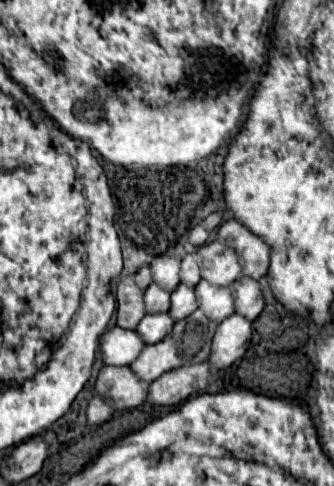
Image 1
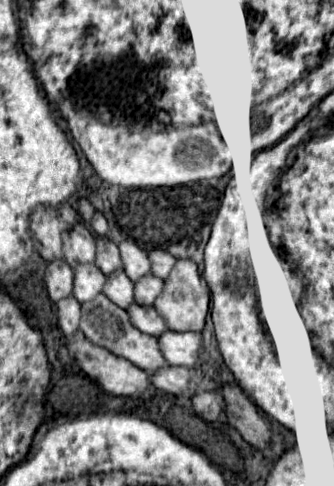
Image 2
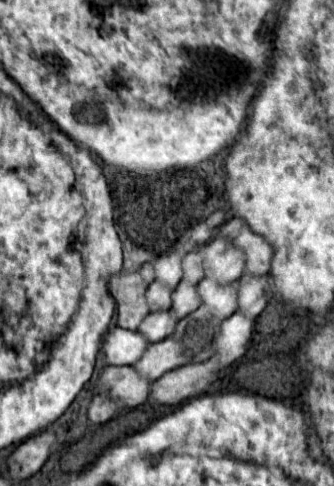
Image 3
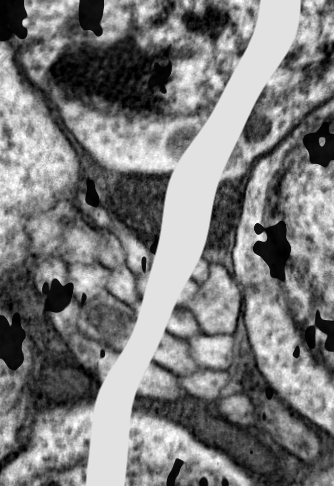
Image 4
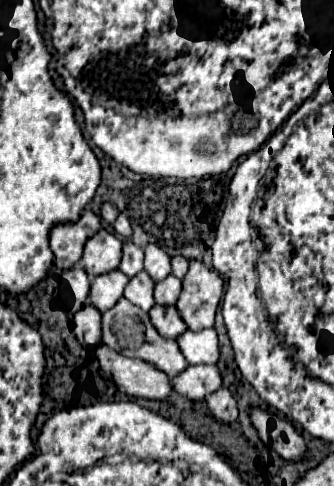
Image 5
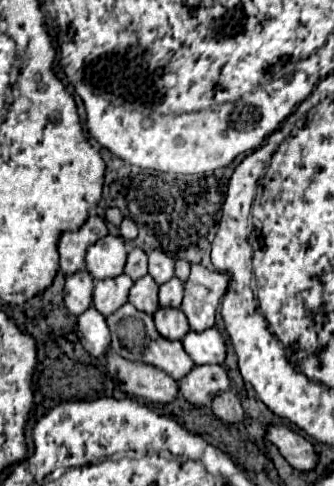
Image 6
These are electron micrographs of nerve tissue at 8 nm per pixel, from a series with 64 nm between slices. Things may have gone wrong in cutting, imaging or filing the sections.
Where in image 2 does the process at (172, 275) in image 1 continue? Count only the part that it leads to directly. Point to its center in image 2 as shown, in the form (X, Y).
(134, 263)

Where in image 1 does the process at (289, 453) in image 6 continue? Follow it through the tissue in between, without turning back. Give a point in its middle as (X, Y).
(25, 461)

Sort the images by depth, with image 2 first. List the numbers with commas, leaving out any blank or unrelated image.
2, 4, 5, 6, 3, 1

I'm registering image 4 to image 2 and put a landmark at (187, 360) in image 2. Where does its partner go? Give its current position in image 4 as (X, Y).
(214, 362)

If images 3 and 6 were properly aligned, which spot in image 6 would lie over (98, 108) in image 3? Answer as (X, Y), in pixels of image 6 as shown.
(235, 108)

